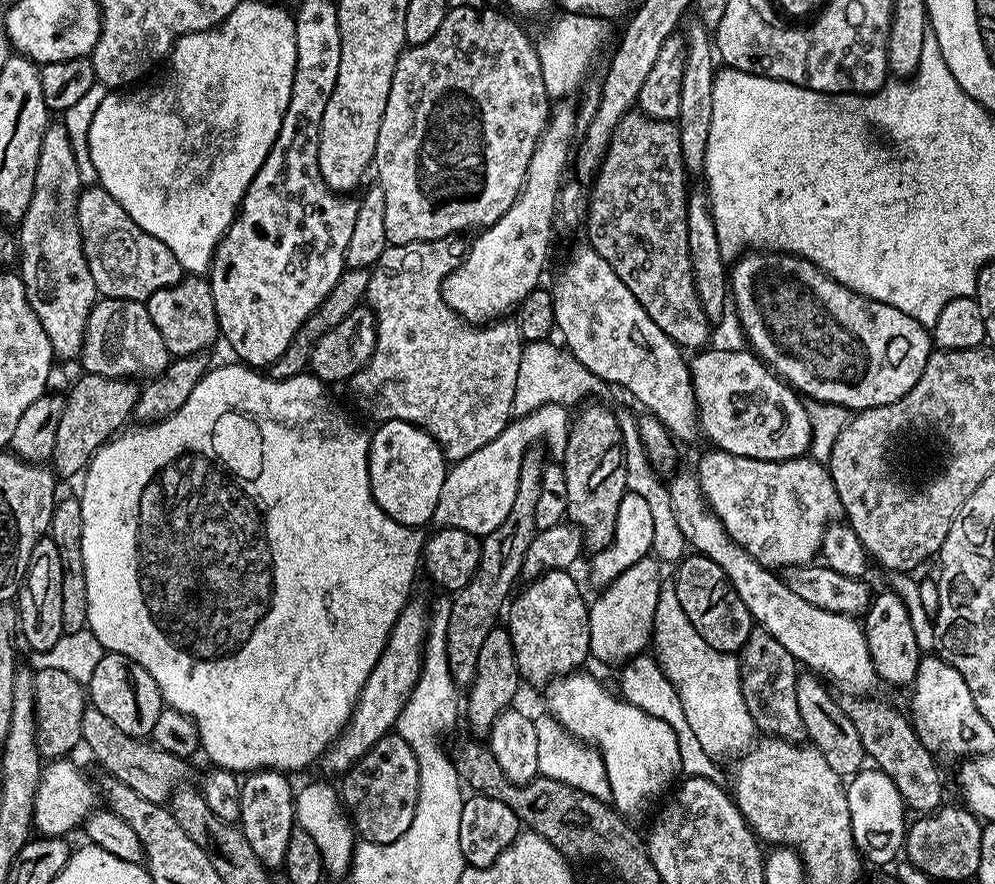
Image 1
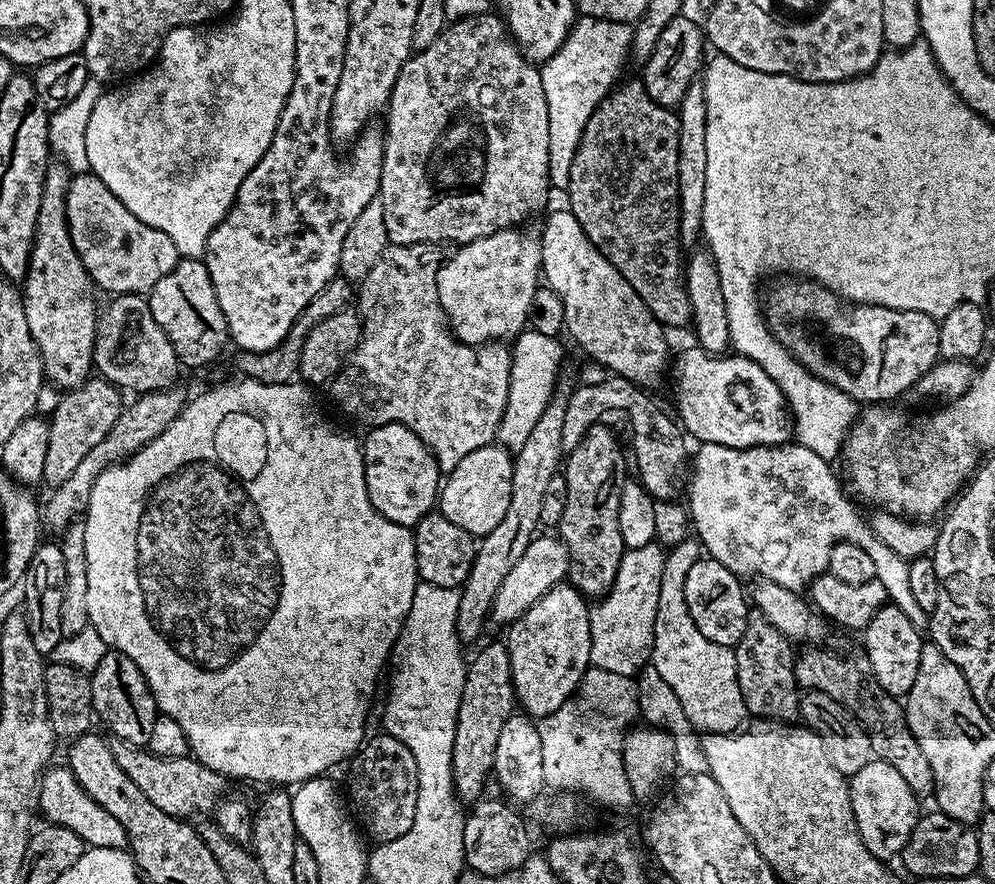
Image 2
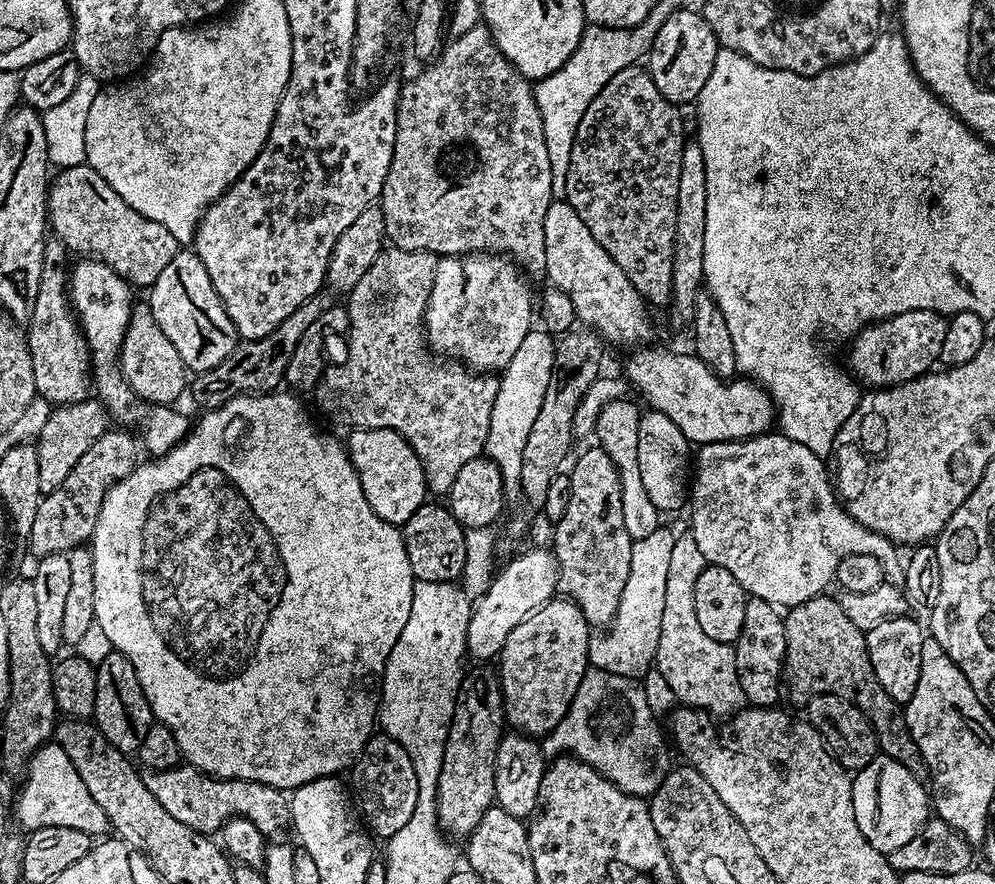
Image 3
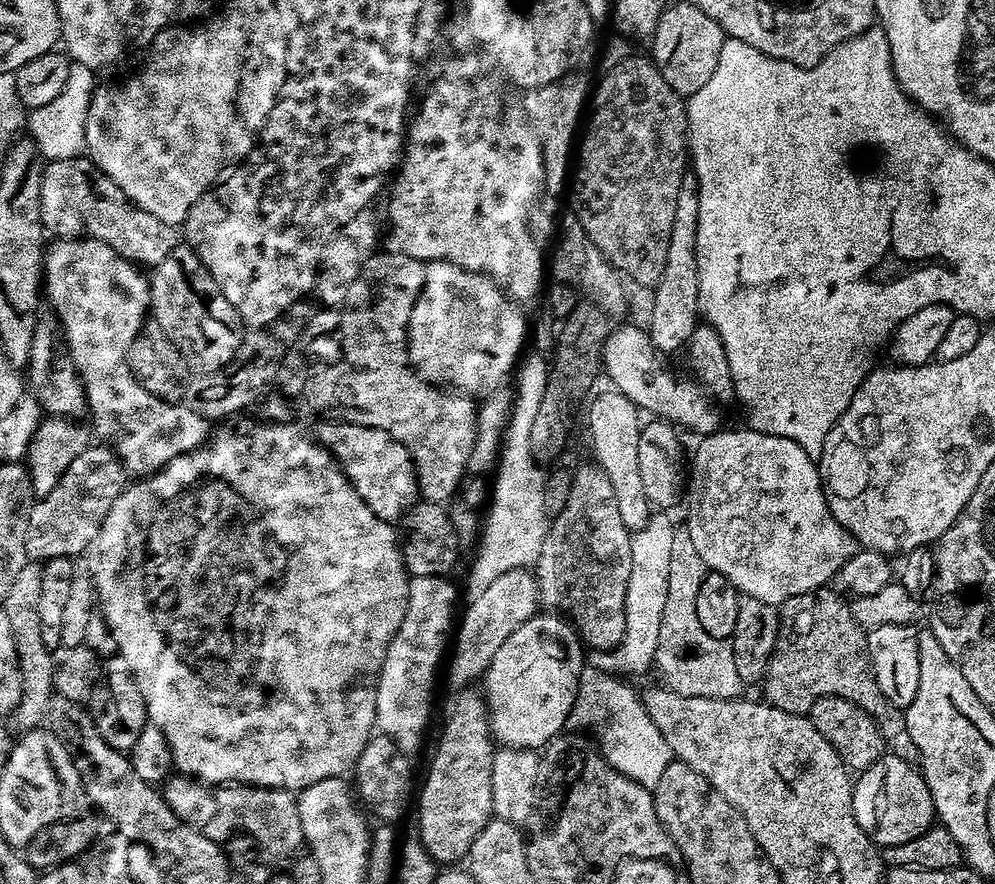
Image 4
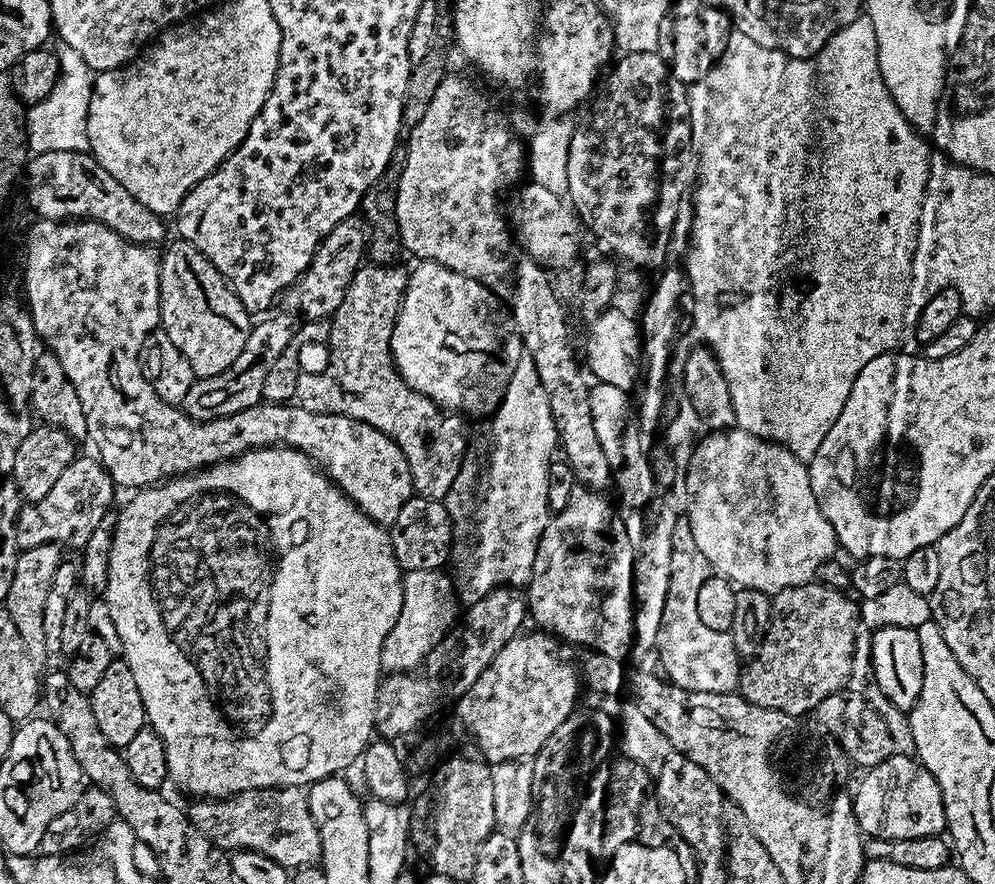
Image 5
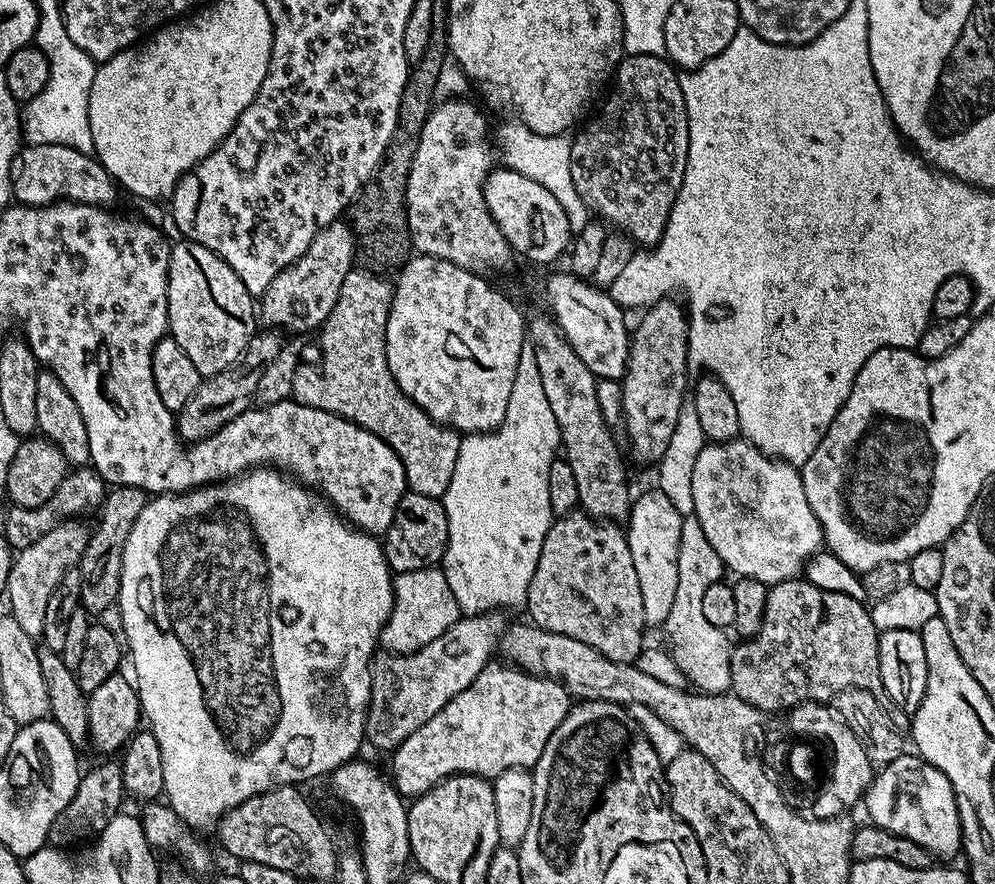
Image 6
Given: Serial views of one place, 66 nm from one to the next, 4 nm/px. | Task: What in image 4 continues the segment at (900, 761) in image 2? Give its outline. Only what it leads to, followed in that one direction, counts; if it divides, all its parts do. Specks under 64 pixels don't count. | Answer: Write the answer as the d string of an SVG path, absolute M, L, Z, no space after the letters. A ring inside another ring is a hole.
M831 587L815 588L812 592L798 594L790 598L786 603L779 605L780 629L778 630L778 642L774 646L774 654L768 663L768 669L764 672L762 689L763 699L773 704L778 710L811 713L814 702L818 702L820 696L841 696L850 702L854 702L878 726L878 730L884 739L884 747L891 755L902 758L902 762L913 766L919 765L920 751L914 746L914 738L910 738L910 730L906 726L904 709L894 706L886 694L878 686L878 682L872 673L872 660L868 656L868 632L854 618L852 605L839 591L831 592Z

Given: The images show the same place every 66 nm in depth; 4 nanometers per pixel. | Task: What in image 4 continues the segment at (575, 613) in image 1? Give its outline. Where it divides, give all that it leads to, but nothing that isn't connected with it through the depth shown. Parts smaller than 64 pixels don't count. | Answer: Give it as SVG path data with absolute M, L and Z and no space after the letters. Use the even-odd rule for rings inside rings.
M537 614L529 618L502 646L490 662L482 677L484 700L488 703L488 719L492 722L492 735L497 745L505 748L543 749L555 736L561 735L568 724L568 715L578 694L578 682L586 667L586 648L576 630L576 625L563 615Z

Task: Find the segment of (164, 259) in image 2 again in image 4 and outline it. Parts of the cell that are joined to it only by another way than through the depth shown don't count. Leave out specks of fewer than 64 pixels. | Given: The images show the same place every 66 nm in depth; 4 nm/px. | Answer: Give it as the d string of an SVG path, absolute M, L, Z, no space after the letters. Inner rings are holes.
M84 156L50 160L40 173L42 222L56 238L87 238L106 242L133 264L154 266L178 243L175 227L142 210L100 167Z

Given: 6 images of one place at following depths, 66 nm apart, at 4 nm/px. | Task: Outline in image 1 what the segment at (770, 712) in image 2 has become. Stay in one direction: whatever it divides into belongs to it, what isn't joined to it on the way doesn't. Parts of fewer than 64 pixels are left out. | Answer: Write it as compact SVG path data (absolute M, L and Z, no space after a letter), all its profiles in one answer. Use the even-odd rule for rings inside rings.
M753 627L750 638L738 653L741 690L746 706L761 733L778 740L800 742L805 739L802 710L798 710L796 678L798 662L764 628Z

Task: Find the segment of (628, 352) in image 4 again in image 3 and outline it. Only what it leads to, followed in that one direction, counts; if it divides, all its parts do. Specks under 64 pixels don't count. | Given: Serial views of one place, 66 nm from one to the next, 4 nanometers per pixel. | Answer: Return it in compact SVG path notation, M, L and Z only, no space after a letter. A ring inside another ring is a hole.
M648 346L629 351L632 353L624 364L623 375L636 392L640 391L647 407L670 418L693 445L745 440L765 435L771 424L773 427L772 397L751 379L721 378L694 354L644 347Z

